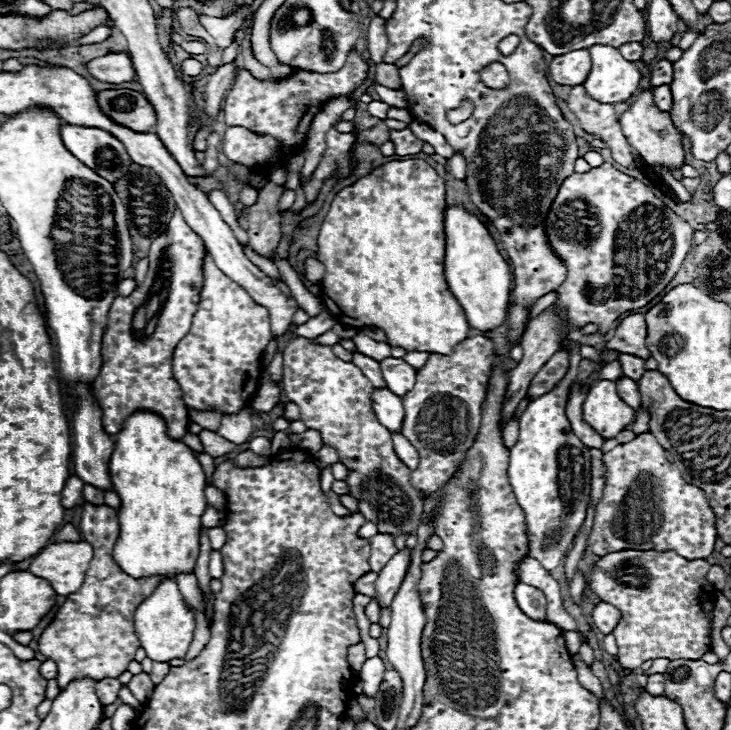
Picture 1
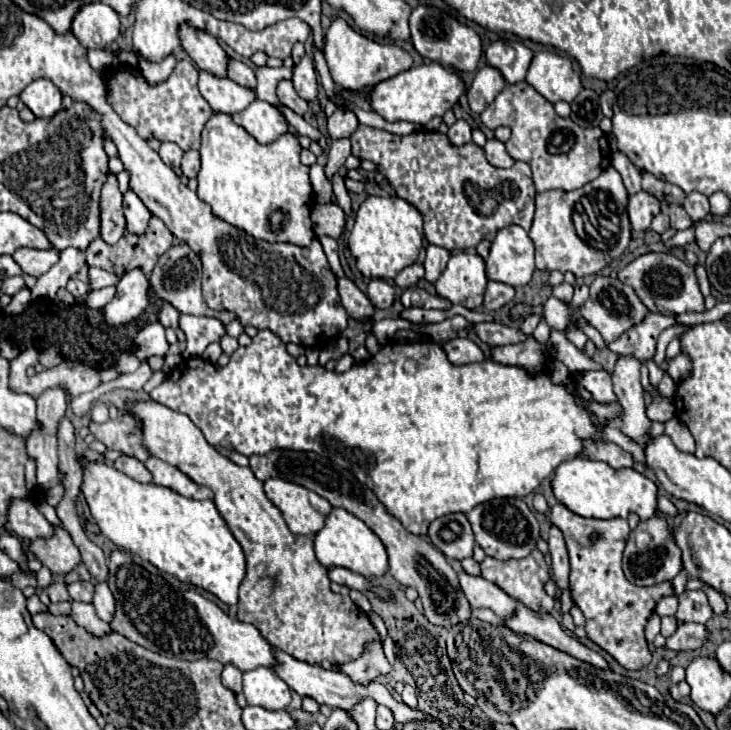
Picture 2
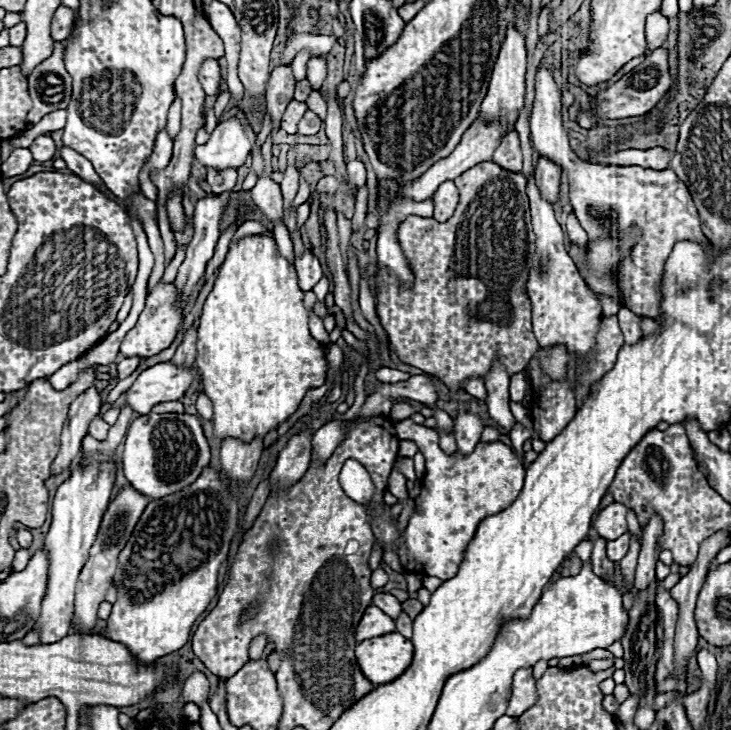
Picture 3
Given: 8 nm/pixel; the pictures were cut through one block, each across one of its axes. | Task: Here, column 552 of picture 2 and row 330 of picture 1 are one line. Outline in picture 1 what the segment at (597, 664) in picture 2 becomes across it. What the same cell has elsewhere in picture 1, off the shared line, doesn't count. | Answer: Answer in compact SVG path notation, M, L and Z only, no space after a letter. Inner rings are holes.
M630 314L622 320L622 324L616 330L616 336L608 342L608 348L616 348L622 354L632 354L640 358L650 358L650 350L646 348L646 322L644 314Z

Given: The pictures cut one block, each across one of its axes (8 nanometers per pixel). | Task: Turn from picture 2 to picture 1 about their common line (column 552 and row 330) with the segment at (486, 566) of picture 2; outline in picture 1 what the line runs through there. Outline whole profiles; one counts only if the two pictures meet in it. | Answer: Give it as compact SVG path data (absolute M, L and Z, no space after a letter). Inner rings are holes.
M608 162L584 174L574 172L564 180L550 208L546 232L552 248L568 268L568 276L558 288L560 298L556 304L564 304L564 308L568 308L568 316L574 324L586 326L588 322L594 322L600 326L600 332L606 332L620 314L642 308L656 298L676 276L686 254L692 250L690 224L658 200L646 184L618 172Z

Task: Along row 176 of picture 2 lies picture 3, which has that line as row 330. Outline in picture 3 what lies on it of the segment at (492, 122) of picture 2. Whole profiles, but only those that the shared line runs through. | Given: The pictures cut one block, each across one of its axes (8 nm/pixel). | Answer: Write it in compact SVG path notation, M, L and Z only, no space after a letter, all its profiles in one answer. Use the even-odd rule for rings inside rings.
M534 178L528 182L528 198L532 210L532 224L536 232L536 252L538 264L530 270L528 296L532 302L532 324L534 336L542 348L552 344L566 344L572 354L586 356L594 348L594 336L602 318L602 304L596 294L586 286L578 268L574 266L568 250L564 248L564 234L554 218L552 206L540 196Z

